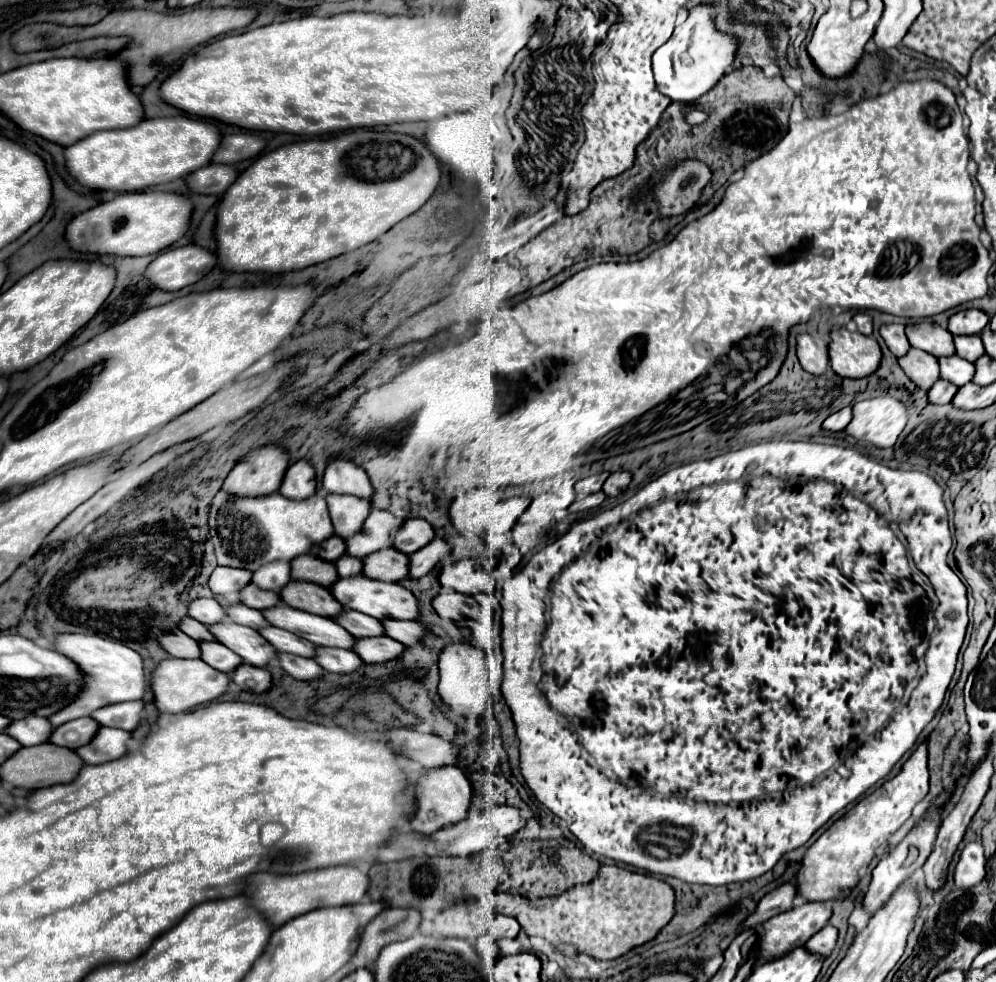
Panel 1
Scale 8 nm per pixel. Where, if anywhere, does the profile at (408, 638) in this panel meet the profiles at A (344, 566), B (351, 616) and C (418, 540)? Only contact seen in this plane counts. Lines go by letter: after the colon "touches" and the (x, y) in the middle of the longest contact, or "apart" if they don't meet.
A: apart
B: touches (382, 626)
C: apart

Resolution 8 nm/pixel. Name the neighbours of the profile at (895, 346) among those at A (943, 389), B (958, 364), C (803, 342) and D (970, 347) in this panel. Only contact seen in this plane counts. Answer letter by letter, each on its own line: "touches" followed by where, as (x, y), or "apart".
A: apart
B: apart
C: apart
D: apart

